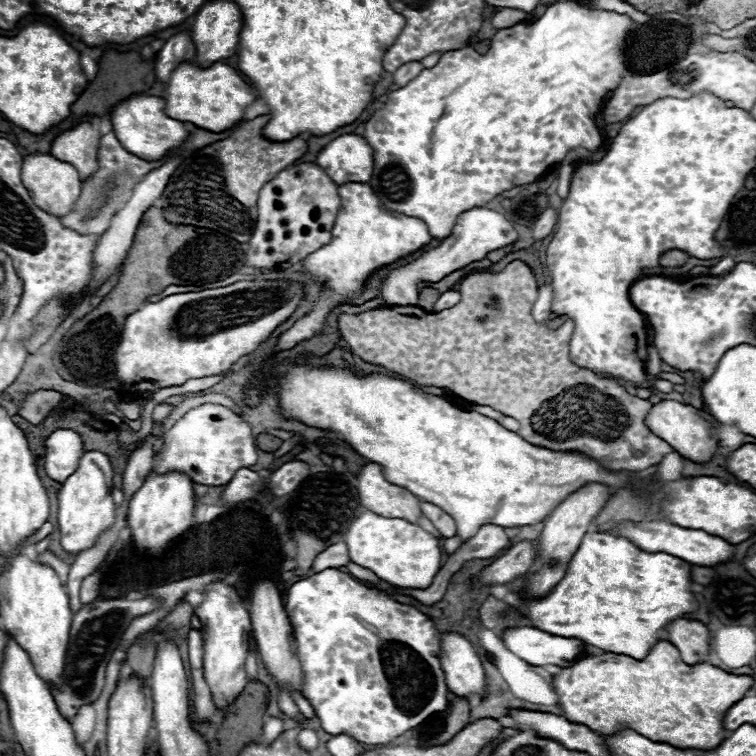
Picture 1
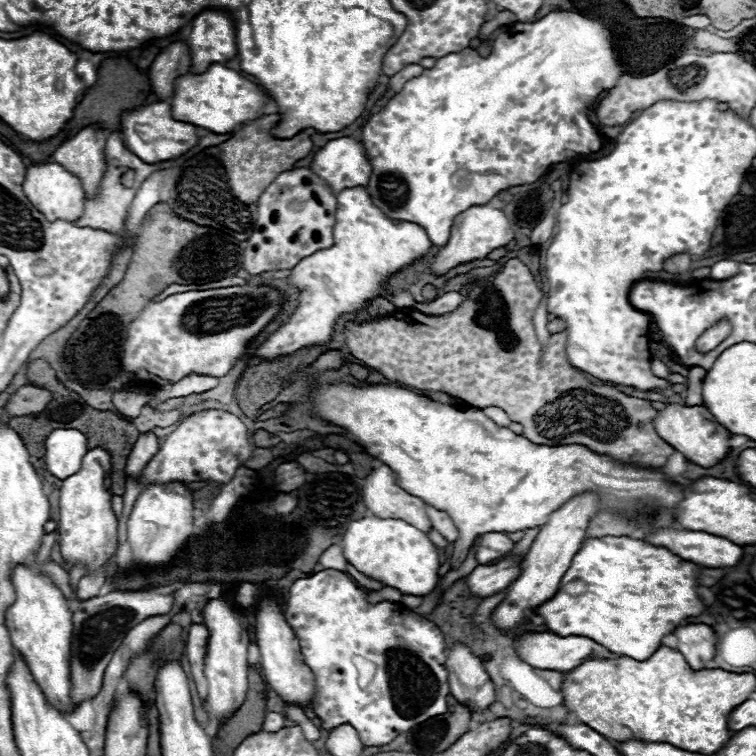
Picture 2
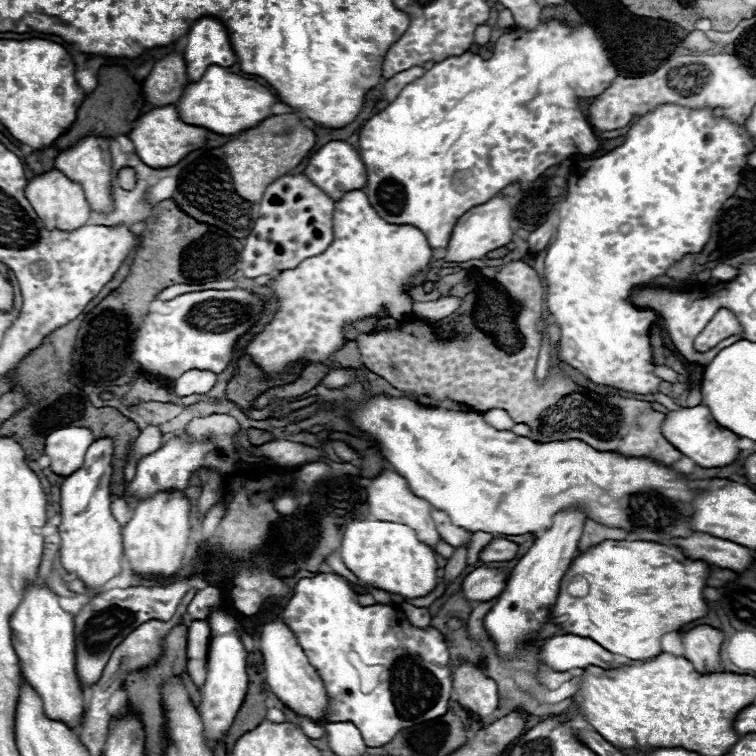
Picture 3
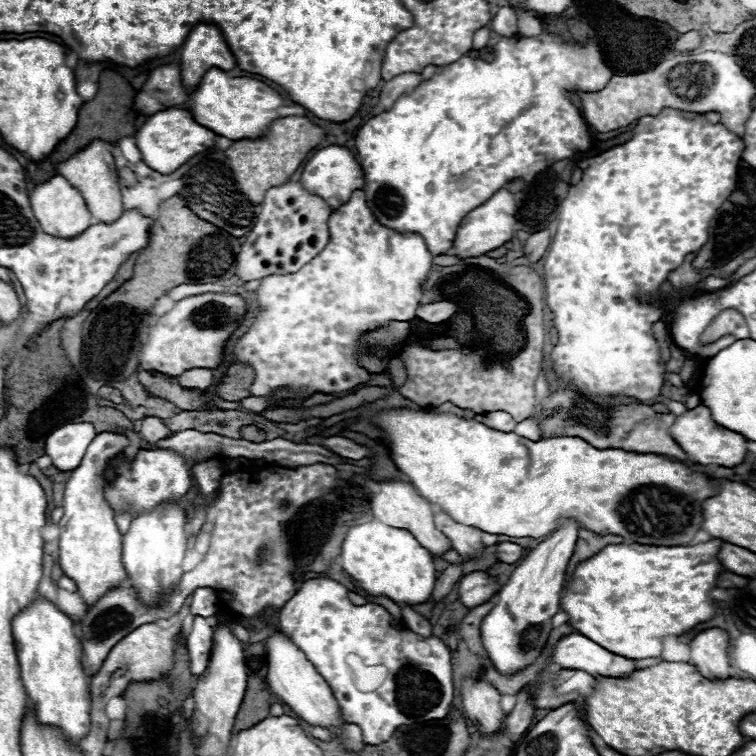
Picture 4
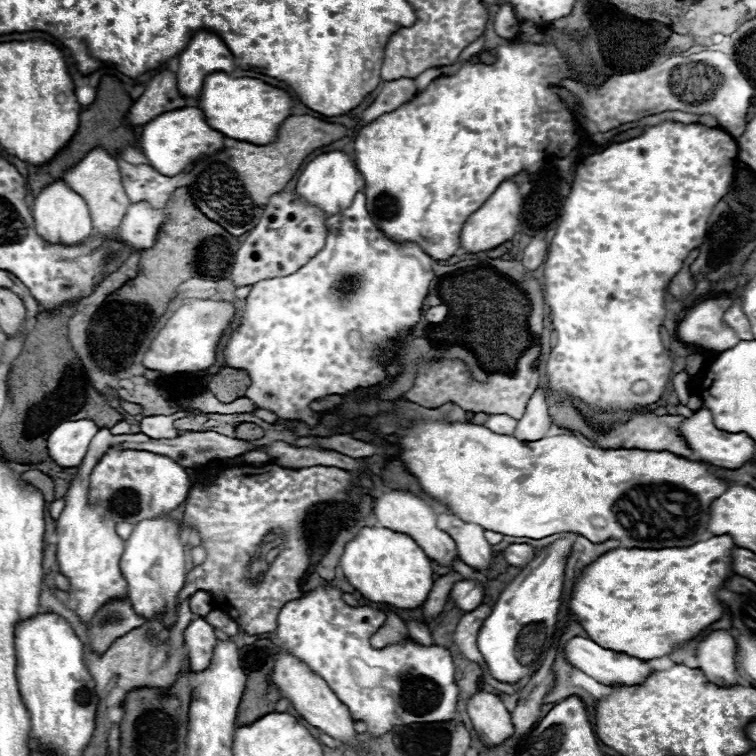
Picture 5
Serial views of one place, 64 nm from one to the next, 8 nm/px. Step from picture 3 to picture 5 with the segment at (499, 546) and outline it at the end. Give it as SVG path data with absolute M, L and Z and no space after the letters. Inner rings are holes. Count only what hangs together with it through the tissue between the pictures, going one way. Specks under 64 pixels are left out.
M510 544L504 548L504 560L512 566L524 566L524 562L530 562L540 550L534 550L528 544Z

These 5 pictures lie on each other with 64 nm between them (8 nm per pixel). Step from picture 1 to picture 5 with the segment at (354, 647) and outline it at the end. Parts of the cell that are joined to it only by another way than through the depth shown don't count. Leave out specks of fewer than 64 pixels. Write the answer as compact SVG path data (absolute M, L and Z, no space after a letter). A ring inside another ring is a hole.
M316 586L304 592L300 598L290 600L278 614L276 638L284 648L288 648L294 656L310 666L324 682L328 682L330 690L338 696L338 700L348 708L352 720L366 722L366 732L374 738L388 734L394 726L404 726L412 722L446 722L456 714L458 686L454 680L454 662L448 648L432 644L420 646L412 638L388 644L384 648L374 648L370 638L384 626L386 612L372 606L348 606L342 600L342 590L338 586Z

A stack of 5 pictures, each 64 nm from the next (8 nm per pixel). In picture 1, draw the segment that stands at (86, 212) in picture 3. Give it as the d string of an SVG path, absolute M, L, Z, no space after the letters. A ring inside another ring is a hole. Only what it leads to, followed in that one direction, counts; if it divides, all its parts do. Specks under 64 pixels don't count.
M28 154L28 156L24 156L22 182L28 188L28 192L32 194L32 200L36 202L36 206L40 206L42 210L56 214L56 216L64 216L72 210L76 198L80 196L80 188L82 188L82 182L80 182L76 168L68 162L54 158L52 154Z

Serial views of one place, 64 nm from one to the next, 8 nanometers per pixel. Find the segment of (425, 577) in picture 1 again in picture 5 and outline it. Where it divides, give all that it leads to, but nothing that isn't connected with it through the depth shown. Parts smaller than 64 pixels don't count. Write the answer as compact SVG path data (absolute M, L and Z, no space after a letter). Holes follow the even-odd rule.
M364 526L346 544L344 554L340 556L340 568L364 598L400 610L422 606L434 584L432 560L424 550L408 534L400 534L384 526Z

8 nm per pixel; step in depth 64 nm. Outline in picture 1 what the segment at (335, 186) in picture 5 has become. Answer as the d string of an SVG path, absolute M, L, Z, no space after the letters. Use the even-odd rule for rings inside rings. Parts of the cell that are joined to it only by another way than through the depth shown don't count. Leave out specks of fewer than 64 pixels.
M342 134L320 150L316 162L332 174L338 186L344 182L368 182L374 170L374 150L362 136Z

